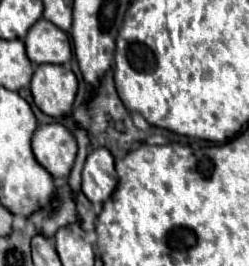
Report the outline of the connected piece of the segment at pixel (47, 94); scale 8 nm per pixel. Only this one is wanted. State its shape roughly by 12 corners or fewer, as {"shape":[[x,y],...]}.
{"shape":[[38,65],[30,91],[38,109],[62,117],[78,79],[64,65]]}

